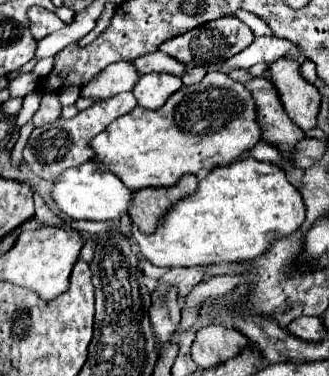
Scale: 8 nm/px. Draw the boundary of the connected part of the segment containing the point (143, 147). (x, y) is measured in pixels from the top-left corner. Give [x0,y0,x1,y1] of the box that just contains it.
[89,71,261,191]

